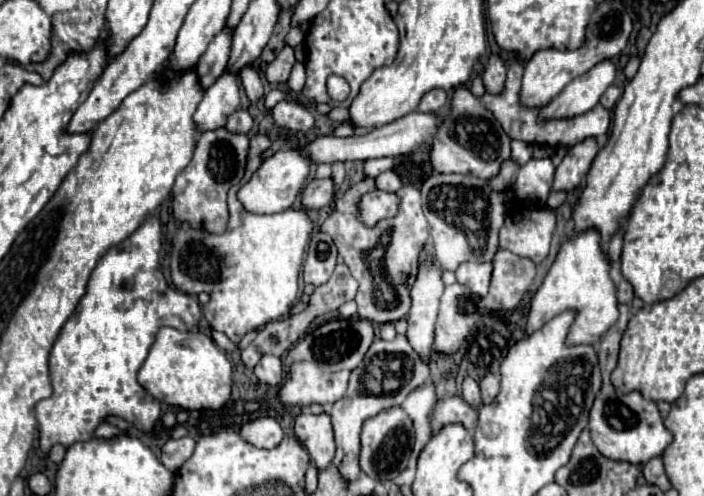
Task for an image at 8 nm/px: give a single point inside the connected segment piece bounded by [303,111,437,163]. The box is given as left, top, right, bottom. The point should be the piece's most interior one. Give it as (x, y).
(402, 136)

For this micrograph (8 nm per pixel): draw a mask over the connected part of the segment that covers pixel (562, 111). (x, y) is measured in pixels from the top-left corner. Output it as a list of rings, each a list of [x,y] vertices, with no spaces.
[[[601,61],[597,67],[589,69],[587,73],[575,77],[549,105],[541,109],[543,119],[553,117],[573,117],[593,109],[601,95],[613,85],[617,75],[617,65],[613,61]]]

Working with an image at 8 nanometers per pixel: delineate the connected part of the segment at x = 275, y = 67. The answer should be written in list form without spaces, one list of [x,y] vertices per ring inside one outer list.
[[[285,45],[275,60],[267,67],[267,81],[269,83],[287,83],[289,73],[296,63],[295,52],[292,47]]]

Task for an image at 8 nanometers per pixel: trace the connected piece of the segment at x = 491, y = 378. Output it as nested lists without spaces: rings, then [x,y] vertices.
[[[487,373],[487,375],[481,379],[479,387],[481,387],[483,403],[491,403],[491,401],[497,397],[497,393],[499,393],[501,377],[499,377],[499,375],[495,375],[495,373]]]

